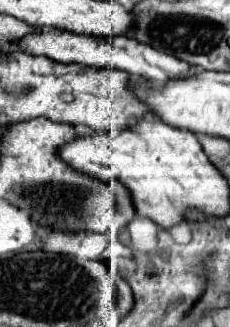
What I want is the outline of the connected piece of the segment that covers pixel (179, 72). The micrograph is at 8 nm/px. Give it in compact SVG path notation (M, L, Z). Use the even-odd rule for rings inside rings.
M48 28L48 30L38 30L38 34L28 34L18 42L18 48L26 54L42 54L48 56L54 62L62 64L84 64L84 66L94 66L94 68L118 68L126 70L130 74L138 74L144 78L152 78L154 82L168 82L172 78L186 78L194 74L194 66L180 62L178 58L154 50L152 46L146 46L130 36L112 36L112 38L96 38L96 36L84 36L84 34L74 34L68 30L58 30L58 28Z

